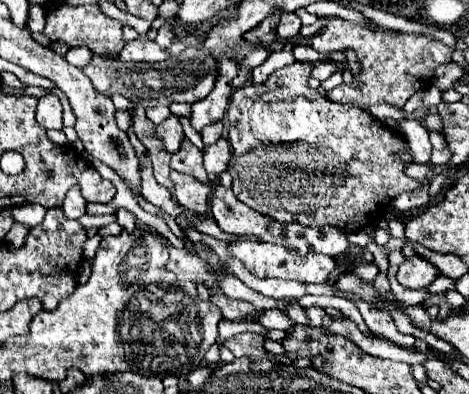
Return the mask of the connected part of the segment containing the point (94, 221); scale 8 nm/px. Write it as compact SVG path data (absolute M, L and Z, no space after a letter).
M84 214L80 218L80 222L86 226L86 228L102 228L110 222L116 222L116 214L108 214L108 216L92 216L92 214Z

